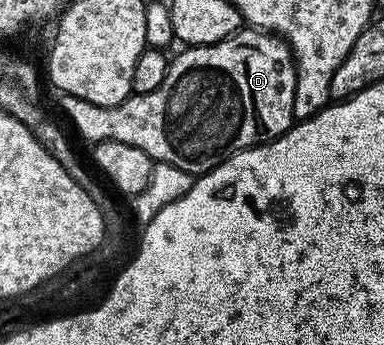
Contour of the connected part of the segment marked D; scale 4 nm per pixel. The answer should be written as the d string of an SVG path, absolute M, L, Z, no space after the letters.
M241 30L213 44L197 44L180 51L184 52L171 57L162 86L150 90L150 94L127 96L118 106L94 106L94 102L86 102L86 98L61 95L60 108L76 127L77 134L89 140L89 145L107 140L126 142L126 146L146 150L153 162L178 166L178 170L193 174L209 172L236 152L275 140L292 127L296 62L285 40L271 32Z

